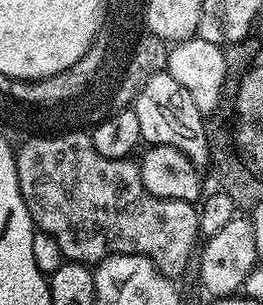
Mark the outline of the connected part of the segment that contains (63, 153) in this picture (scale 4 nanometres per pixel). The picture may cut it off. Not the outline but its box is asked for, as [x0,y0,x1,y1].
[16,131,239,279]

